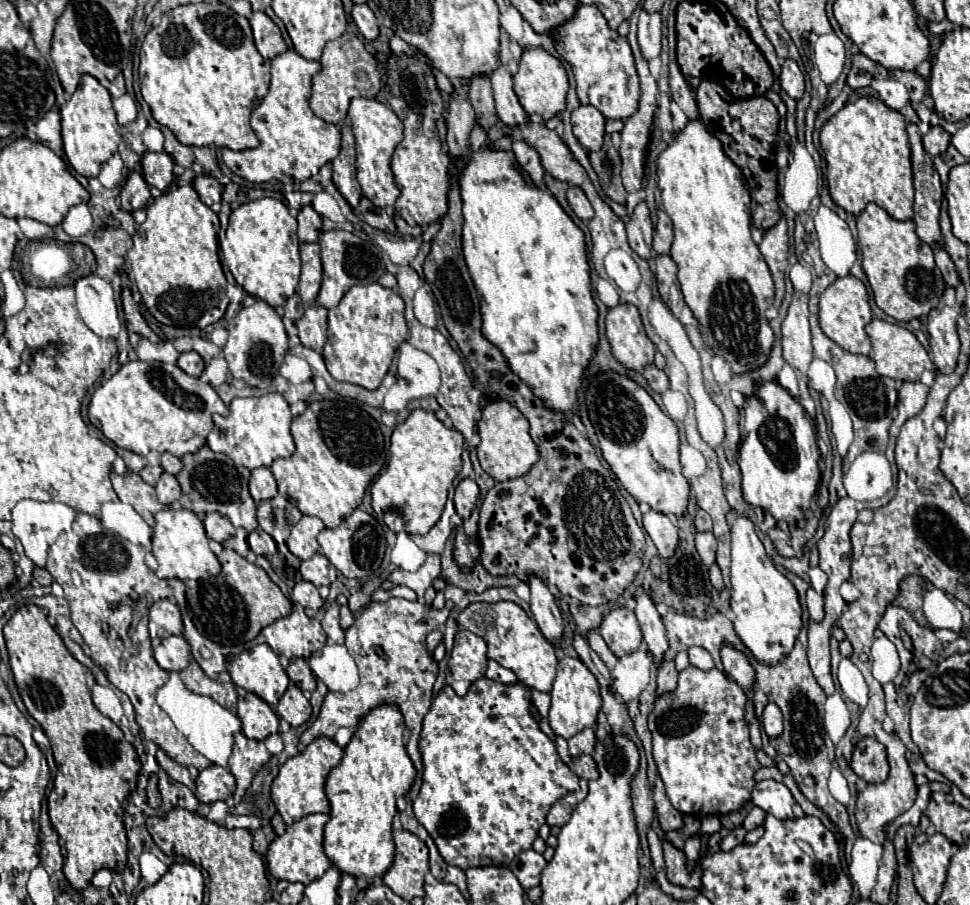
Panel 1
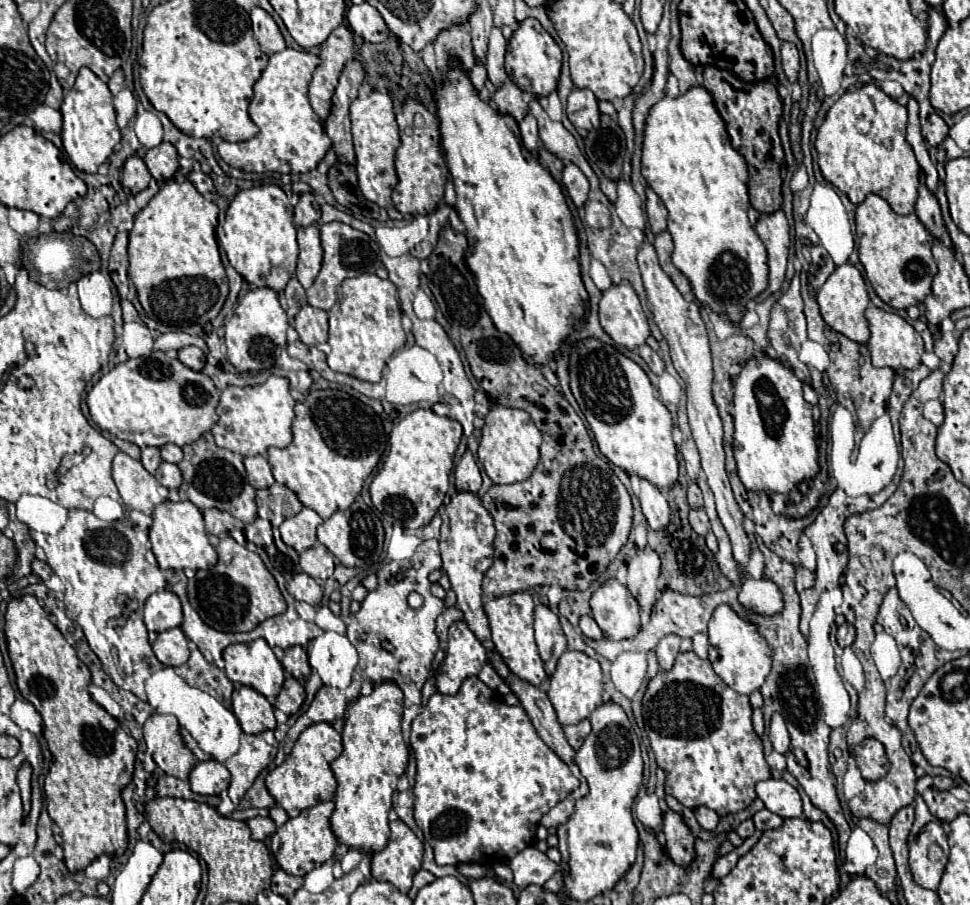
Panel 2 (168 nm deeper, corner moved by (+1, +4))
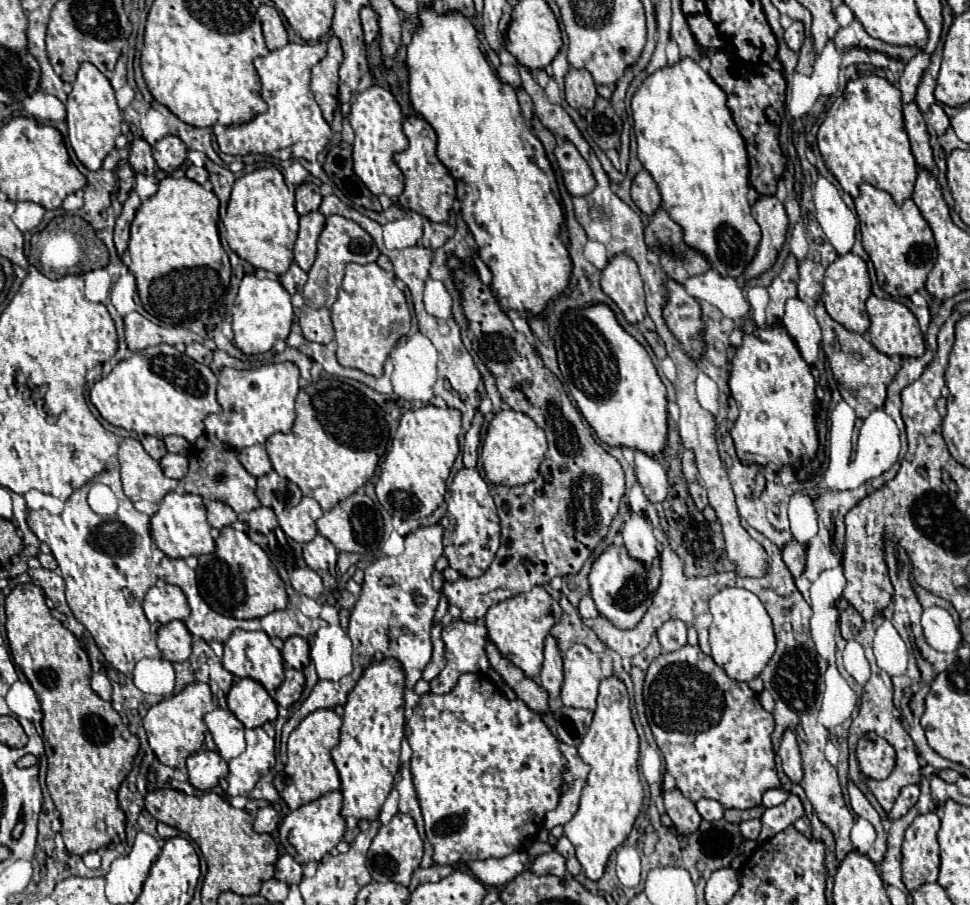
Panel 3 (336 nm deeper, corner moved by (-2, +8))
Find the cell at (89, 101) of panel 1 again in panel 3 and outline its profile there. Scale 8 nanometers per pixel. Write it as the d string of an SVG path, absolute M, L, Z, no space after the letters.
M82 63L78 69L78 77L72 85L72 93L68 95L66 103L66 123L76 157L82 161L84 167L98 171L104 157L114 149L116 137L120 135L122 111L116 105L110 81L92 63Z

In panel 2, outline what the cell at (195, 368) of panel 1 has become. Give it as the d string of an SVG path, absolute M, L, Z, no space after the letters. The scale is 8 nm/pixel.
M183 347L179 351L179 361L191 367L193 371L201 371L205 365L205 353L199 347Z

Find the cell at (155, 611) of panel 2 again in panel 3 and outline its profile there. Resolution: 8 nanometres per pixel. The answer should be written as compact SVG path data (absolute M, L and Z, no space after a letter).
M164 585L152 587L144 599L144 613L150 623L170 623L174 619L184 621L190 615L188 601L180 587Z

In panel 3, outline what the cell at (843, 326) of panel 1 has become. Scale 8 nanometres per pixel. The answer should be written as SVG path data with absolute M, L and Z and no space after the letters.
M854 253L838 255L836 261L830 263L826 273L824 273L822 301L826 305L828 315L834 321L838 321L840 325L844 325L848 331L866 333L868 327L870 327L870 319L868 319L866 307L864 307L868 297L870 297L870 277L868 277L868 267L866 267L864 259L854 255Z

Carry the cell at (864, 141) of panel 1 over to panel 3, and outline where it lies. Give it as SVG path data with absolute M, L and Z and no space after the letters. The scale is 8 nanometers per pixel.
M864 75L848 81L844 93L828 109L816 139L826 167L852 197L858 195L860 183L870 183L872 187L890 193L896 203L904 203L912 197L916 159L910 151L908 133L904 131L900 89L888 79Z

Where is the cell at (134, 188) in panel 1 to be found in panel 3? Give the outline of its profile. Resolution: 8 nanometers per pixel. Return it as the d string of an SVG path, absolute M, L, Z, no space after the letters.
M136 137L130 145L130 165L136 173L142 173L142 175L154 175L156 171L152 147L142 137Z

